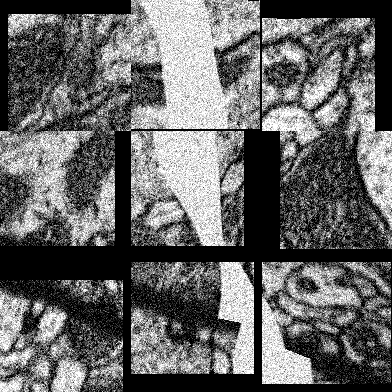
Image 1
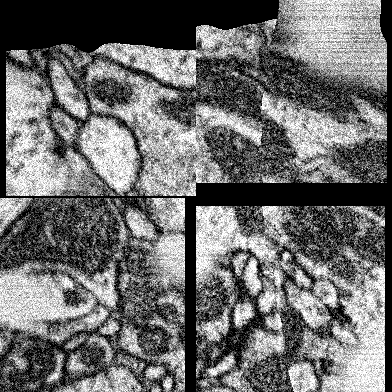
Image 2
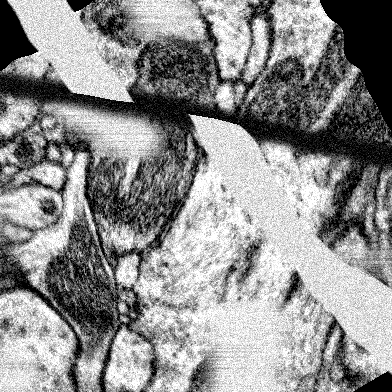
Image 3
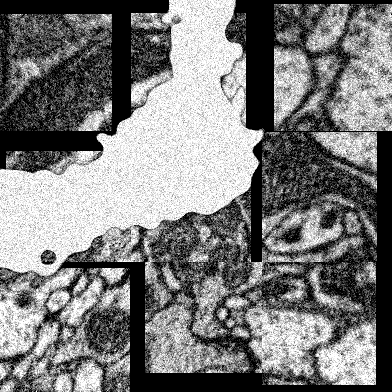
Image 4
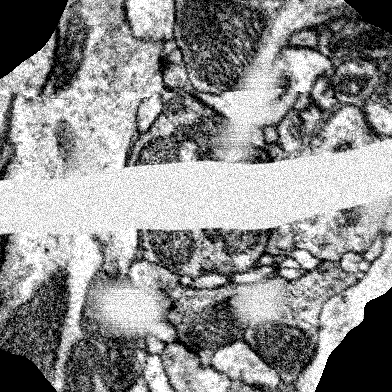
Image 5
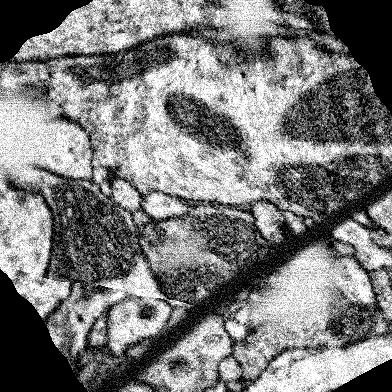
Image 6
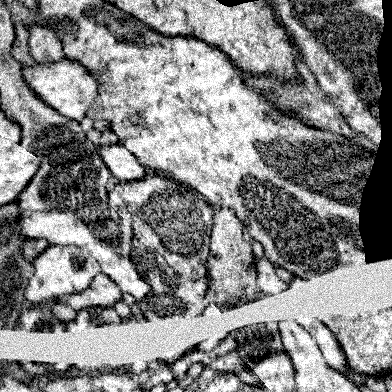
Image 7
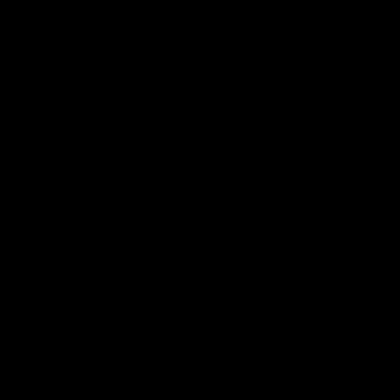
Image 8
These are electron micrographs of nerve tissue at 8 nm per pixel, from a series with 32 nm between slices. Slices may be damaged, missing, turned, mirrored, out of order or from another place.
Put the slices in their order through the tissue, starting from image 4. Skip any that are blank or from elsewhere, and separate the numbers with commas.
4, 2, 1, 6, 5, 3, 7

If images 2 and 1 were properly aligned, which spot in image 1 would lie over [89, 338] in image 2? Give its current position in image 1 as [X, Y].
[308, 325]

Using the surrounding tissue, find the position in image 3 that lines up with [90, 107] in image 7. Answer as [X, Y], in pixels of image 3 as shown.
[134, 334]

